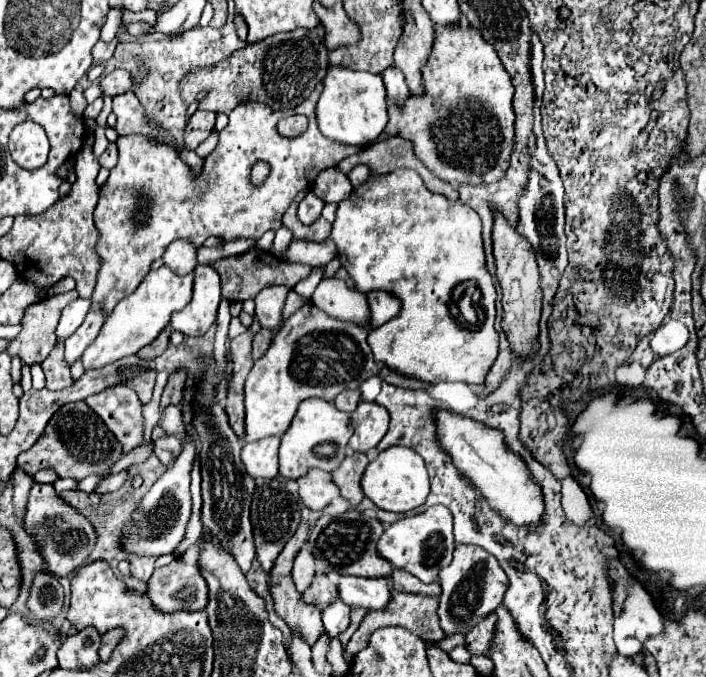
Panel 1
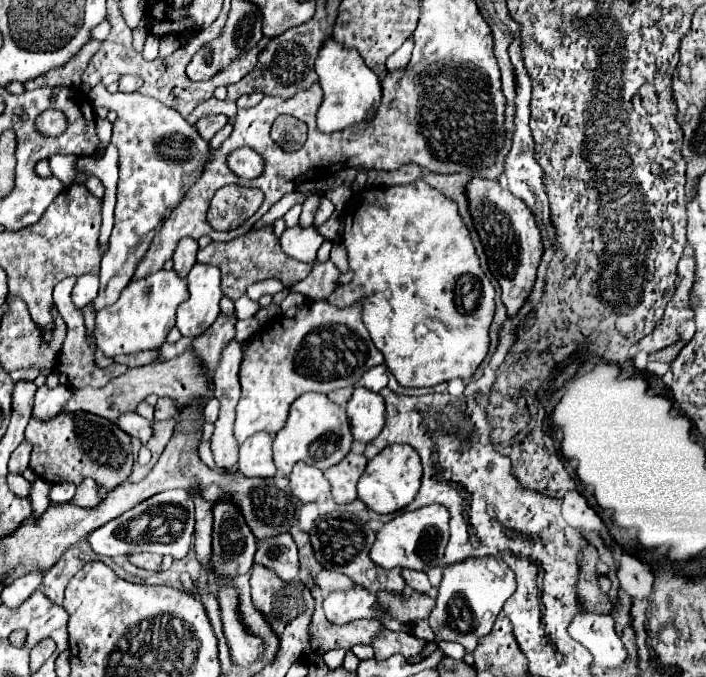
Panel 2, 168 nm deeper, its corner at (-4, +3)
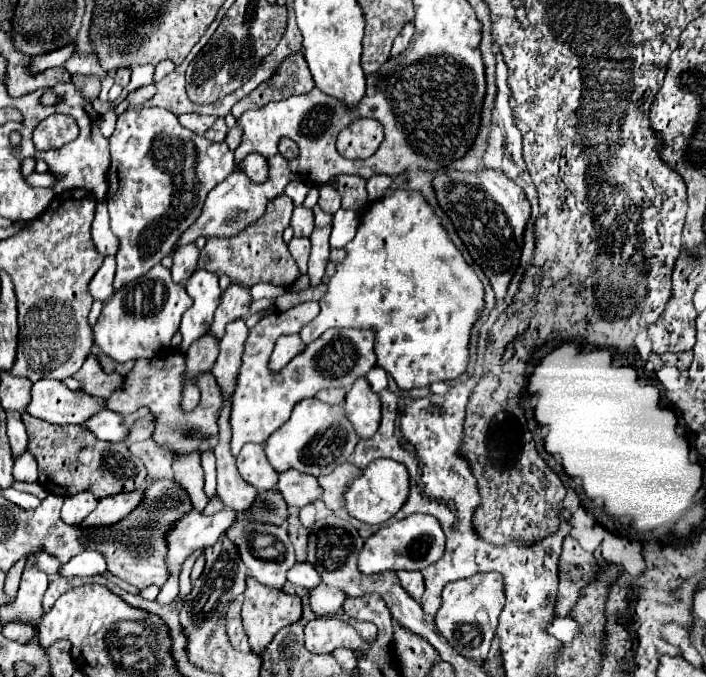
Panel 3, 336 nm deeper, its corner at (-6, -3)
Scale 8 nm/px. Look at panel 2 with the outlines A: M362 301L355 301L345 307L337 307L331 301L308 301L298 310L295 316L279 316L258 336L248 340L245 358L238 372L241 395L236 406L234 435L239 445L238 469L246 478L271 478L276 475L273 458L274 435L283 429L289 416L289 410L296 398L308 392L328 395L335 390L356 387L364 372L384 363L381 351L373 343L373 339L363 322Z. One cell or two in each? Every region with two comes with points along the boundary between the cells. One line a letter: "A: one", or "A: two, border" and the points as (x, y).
A: two, border (273, 435), (268, 432), (259, 431), (240, 444)

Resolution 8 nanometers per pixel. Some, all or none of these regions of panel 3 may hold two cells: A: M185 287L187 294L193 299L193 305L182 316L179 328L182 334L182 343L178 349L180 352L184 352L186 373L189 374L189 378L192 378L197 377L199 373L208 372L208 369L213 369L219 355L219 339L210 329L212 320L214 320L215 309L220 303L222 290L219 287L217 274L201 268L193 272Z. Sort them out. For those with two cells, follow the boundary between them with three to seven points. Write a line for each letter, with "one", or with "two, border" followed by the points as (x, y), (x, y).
A: two, border (209, 331), (197, 337), (188, 346), (185, 353)

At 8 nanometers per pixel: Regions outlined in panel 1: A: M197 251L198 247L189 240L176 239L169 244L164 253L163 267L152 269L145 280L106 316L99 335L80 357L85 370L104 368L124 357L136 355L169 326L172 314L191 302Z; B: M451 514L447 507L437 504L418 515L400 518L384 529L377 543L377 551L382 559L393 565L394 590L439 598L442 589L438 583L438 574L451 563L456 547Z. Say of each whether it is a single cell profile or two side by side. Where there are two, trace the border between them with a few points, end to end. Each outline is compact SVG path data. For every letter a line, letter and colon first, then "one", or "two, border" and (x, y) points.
A: two, border (164, 265), (179, 275), (193, 272)
B: two, border (394, 568), (403, 568), (423, 582), (437, 581)

